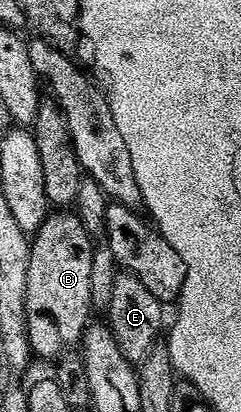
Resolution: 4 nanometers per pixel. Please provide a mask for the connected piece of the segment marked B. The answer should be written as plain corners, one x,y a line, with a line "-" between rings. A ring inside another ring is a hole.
53,211
32,234
29,250
31,259
27,267
27,295
25,296
25,322
29,336
29,352
34,358
57,359
70,352
80,342
91,317
91,255
95,241
83,227
80,217
73,211

